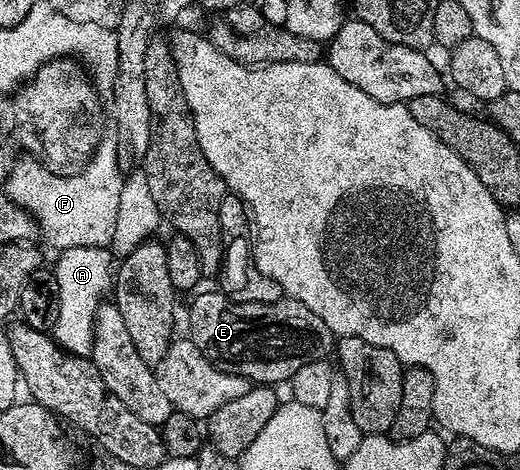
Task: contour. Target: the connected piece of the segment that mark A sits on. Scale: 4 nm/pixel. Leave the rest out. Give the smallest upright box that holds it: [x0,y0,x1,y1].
[51,247,115,357]

